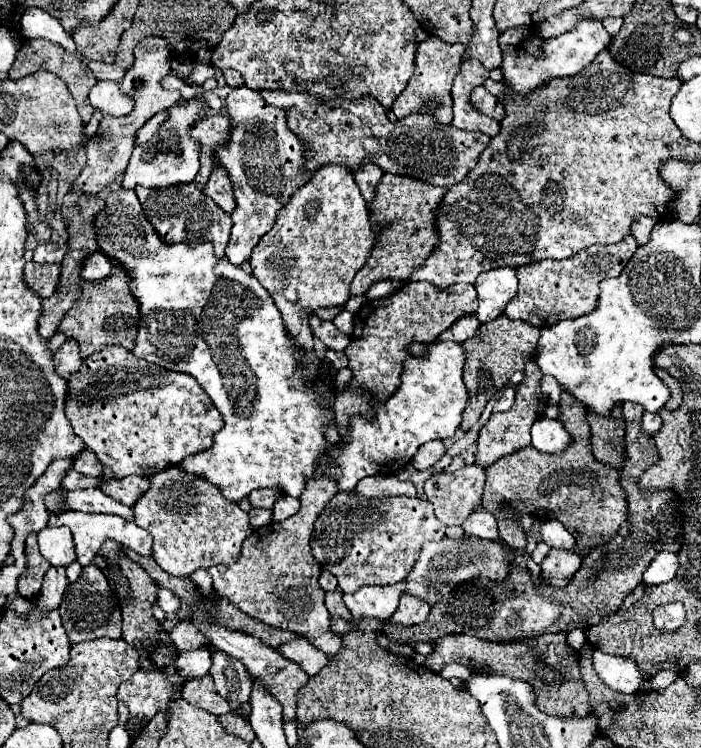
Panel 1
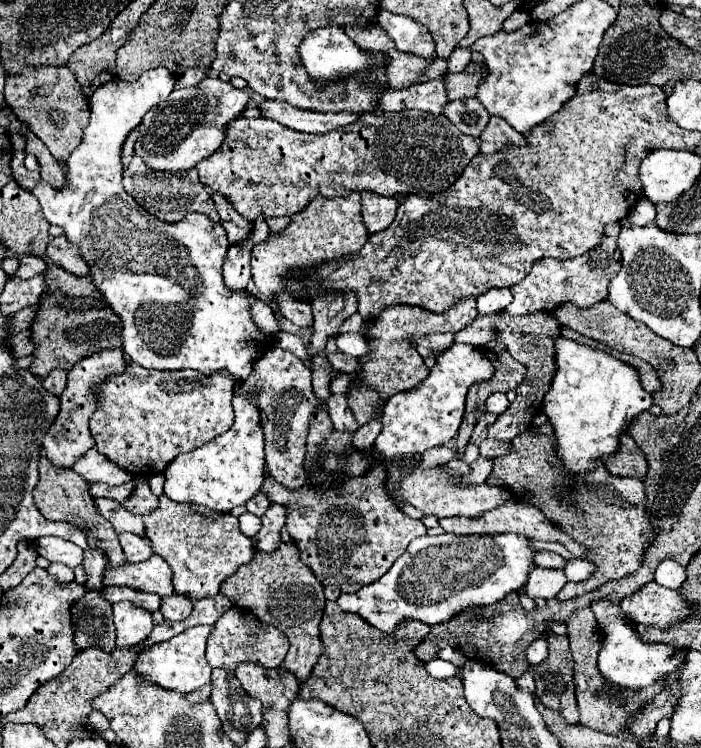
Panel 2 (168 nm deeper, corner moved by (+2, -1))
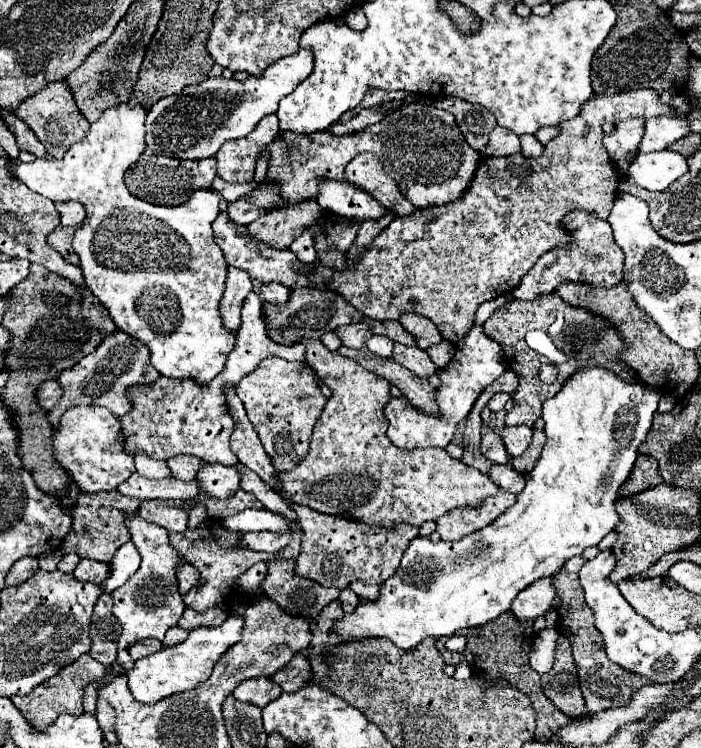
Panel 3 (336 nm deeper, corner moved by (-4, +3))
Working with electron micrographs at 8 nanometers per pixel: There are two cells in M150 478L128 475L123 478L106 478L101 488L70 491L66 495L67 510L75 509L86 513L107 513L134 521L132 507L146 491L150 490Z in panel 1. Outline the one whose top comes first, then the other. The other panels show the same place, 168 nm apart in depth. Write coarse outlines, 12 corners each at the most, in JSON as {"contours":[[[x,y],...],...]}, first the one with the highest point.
{"contours":[[[106,478],[101,489],[122,505],[133,507],[150,478]],[[101,488],[70,491],[67,510],[107,513],[134,521],[135,514]]]}

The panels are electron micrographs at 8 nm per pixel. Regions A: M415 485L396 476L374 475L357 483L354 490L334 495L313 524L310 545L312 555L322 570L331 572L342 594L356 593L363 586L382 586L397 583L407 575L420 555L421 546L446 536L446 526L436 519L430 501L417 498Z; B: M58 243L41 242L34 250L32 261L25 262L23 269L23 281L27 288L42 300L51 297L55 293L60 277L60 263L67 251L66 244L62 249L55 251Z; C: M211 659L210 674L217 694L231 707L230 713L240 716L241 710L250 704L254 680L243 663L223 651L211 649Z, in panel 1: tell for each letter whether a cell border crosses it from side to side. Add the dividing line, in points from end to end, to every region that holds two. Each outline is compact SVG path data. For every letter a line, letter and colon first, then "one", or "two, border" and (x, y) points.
A: two, border (353, 492), (363, 496), (376, 496), (379, 498), (396, 495), (415, 496)
B: two, border (33, 260), (42, 263), (59, 264)
C: one

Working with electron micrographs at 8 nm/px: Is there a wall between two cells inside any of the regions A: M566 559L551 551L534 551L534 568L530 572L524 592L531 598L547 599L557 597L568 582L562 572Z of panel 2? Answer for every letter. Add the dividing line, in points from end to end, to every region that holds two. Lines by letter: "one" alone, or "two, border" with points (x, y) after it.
A: two, border (535, 566), (552, 567), (561, 571)

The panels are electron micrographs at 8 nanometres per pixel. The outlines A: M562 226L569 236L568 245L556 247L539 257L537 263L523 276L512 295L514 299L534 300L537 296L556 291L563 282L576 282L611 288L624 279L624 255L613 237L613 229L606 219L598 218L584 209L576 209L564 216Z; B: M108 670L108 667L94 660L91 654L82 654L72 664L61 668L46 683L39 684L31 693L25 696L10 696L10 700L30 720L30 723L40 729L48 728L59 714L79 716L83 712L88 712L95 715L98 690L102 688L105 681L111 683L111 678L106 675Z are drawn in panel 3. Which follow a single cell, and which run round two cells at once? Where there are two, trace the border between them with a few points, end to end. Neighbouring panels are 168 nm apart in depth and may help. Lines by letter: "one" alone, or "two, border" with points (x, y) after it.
A: one
B: two, border (103, 682), (101, 680), (94, 680), (83, 690), (81, 701), (84, 711)

